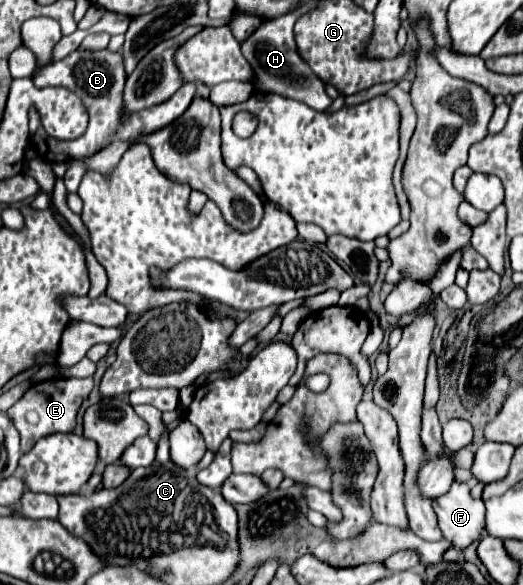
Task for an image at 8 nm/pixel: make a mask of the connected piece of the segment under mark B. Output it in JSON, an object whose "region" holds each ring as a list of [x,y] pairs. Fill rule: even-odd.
{"region":[[[75,50],[67,58],[53,62],[47,68],[41,68],[33,76],[33,84],[35,86],[67,86],[69,90],[73,90],[83,100],[83,104],[89,110],[89,128],[81,138],[69,140],[69,142],[47,138],[47,150],[49,152],[45,152],[43,158],[47,158],[49,162],[67,162],[69,158],[91,156],[91,154],[109,146],[115,140],[135,140],[137,136],[141,136],[141,132],[145,132],[145,134],[155,132],[159,128],[171,124],[175,118],[179,118],[187,110],[191,100],[195,98],[195,84],[185,84],[185,86],[179,88],[179,92],[175,92],[163,104],[151,106],[145,112],[137,112],[137,114],[133,114],[131,120],[121,124],[123,86],[125,86],[123,58],[121,58],[121,54],[115,54],[115,52],[109,52],[109,50],[101,50],[101,52]]]}

